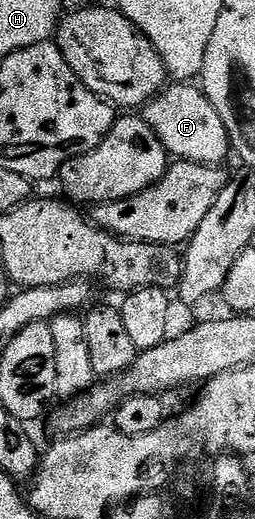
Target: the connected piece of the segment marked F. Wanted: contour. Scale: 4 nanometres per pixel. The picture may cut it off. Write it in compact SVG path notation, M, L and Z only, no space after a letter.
M173 82L162 88L158 96L144 105L143 119L151 126L151 130L155 130L159 142L163 142L170 157L177 160L221 166L231 156L227 126L223 126L219 110L215 110L200 87L192 83Z

